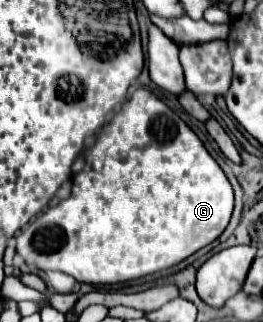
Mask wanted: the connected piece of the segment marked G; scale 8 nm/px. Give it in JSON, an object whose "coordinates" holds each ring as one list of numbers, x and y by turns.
{"coordinates":[[138,88,128,102,122,106,122,110,112,118,110,124,106,124,96,140,96,144,86,150,86,158,84,158,86,166,72,178,72,190,70,196,60,200,56,206,48,208,36,222,32,222,28,228,22,230,22,234,16,238,16,252,24,258,26,264,36,266,38,270,58,270,58,272,66,272,70,276,74,276,78,282,88,282,88,284,116,284,116,282,128,282,128,280,136,280,160,270,166,270,178,262,182,262,184,258,188,258,190,254,194,254,196,250,208,246,210,242,214,242,228,226,230,218,232,218,232,210,234,210,234,190,232,184,228,182,226,174,222,172,222,168,218,166,218,162,208,154,208,150,204,148,204,144,200,142,200,138,188,128,188,124,178,118,162,100,158,100,152,92]]}

